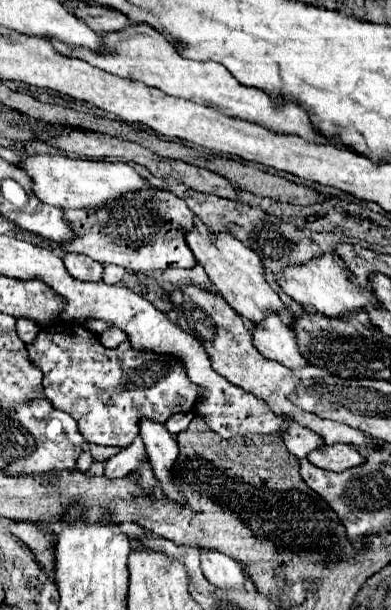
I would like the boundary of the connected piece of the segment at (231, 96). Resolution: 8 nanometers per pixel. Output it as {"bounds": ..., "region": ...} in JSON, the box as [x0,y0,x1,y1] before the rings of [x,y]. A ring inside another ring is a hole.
{"bounds":[47,25,335,143],"region":[[[129,25],[127,29],[123,29],[123,33],[103,35],[103,41],[107,41],[107,45],[111,45],[111,49],[115,49],[115,53],[91,53],[91,49],[71,49],[71,45],[63,45],[63,41],[51,41],[51,39],[47,39],[47,41],[53,45],[55,51],[59,51],[63,55],[87,61],[89,65],[95,65],[107,73],[127,77],[133,81],[141,81],[149,87],[157,87],[157,89],[165,91],[167,95],[183,97],[183,99],[213,107],[225,115],[259,123],[265,129],[271,129],[277,133],[299,135],[299,137],[313,141],[313,143],[335,143],[335,141],[323,137],[319,131],[315,131],[307,113],[299,105],[285,103],[285,105],[277,107],[269,99],[267,93],[263,93],[261,89],[255,89],[255,87],[241,85],[227,69],[223,69],[223,65],[213,63],[213,61],[199,63],[199,61],[183,59],[177,53],[177,47],[173,43],[169,43],[163,37],[163,33],[159,33],[157,29],[151,29],[149,25]]]}

